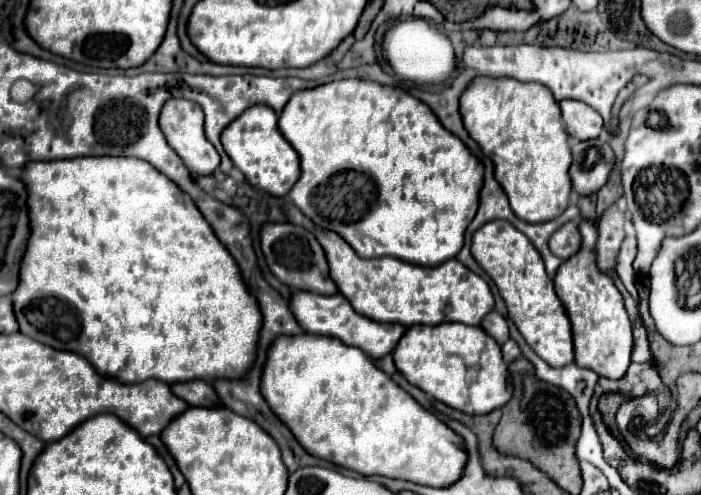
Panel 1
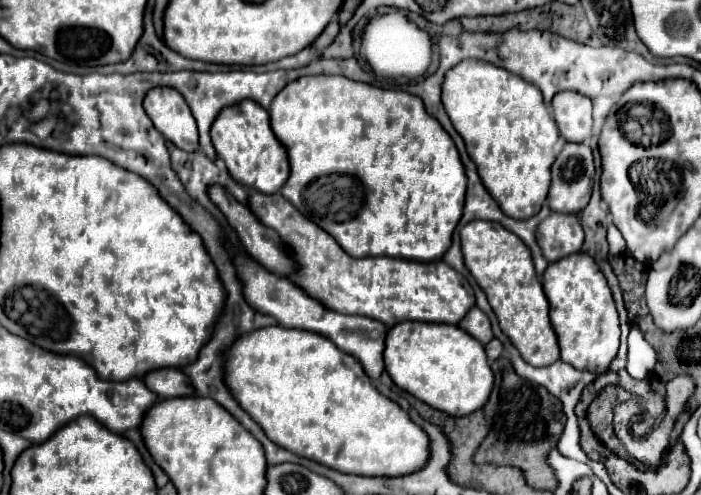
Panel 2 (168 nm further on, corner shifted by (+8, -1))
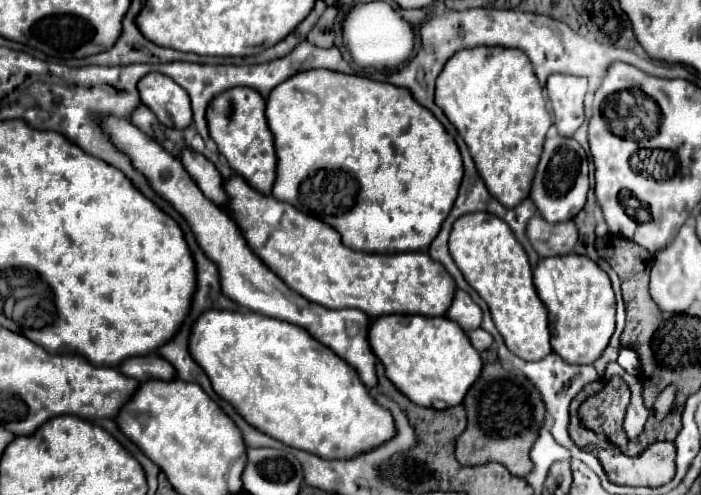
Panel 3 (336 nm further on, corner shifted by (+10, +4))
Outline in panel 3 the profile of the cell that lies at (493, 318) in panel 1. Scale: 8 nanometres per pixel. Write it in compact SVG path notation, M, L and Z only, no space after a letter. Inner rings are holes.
M456 290L446 316L454 320L464 332L472 332L482 324L482 310L478 308L478 304L472 302L472 298L464 290Z

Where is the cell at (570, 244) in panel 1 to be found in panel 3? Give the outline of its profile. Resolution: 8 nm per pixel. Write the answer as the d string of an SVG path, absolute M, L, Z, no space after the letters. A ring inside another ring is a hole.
M538 214L530 218L526 236L532 244L532 248L538 252L538 256L560 256L572 252L576 240L578 240L578 230L574 222L560 222L560 224L548 224L544 218Z

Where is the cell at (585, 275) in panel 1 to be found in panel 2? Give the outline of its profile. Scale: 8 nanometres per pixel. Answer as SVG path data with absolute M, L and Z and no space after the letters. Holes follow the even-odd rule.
M582 251L568 255L546 267L542 285L550 303L550 321L558 335L562 361L594 375L608 371L618 353L620 325L612 291L596 261Z

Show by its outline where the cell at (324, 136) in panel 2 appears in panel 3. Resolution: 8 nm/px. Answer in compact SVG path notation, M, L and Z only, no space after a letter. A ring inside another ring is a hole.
M308 70L294 74L288 78L288 82L280 82L276 90L268 96L266 102L266 120L270 126L270 132L274 136L274 148L278 158L278 174L272 188L272 196L290 202L298 210L302 210L308 216L314 216L326 224L330 224L340 236L344 246L360 252L380 252L380 254L398 254L398 252L426 252L432 240L438 236L442 222L450 214L458 188L462 178L462 156L456 146L456 142L450 138L450 134L444 130L444 126L430 114L424 106L420 106L412 94L406 88L398 88L388 82L376 82L370 78L354 76L354 74L342 74L332 70Z

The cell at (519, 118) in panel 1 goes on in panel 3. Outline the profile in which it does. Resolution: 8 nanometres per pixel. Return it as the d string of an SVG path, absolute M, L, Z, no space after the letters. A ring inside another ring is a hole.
M474 46L472 50L458 50L448 58L440 78L436 80L436 104L468 144L480 178L484 178L488 192L502 206L518 206L530 194L536 162L540 160L546 132L552 126L545 108L548 101L546 88L540 85L528 56L522 50L508 50L502 46Z

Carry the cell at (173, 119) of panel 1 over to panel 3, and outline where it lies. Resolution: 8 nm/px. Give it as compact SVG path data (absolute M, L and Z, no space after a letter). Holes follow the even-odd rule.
M150 72L140 78L138 92L142 104L148 106L164 126L186 128L192 124L190 98L172 78L160 72Z

